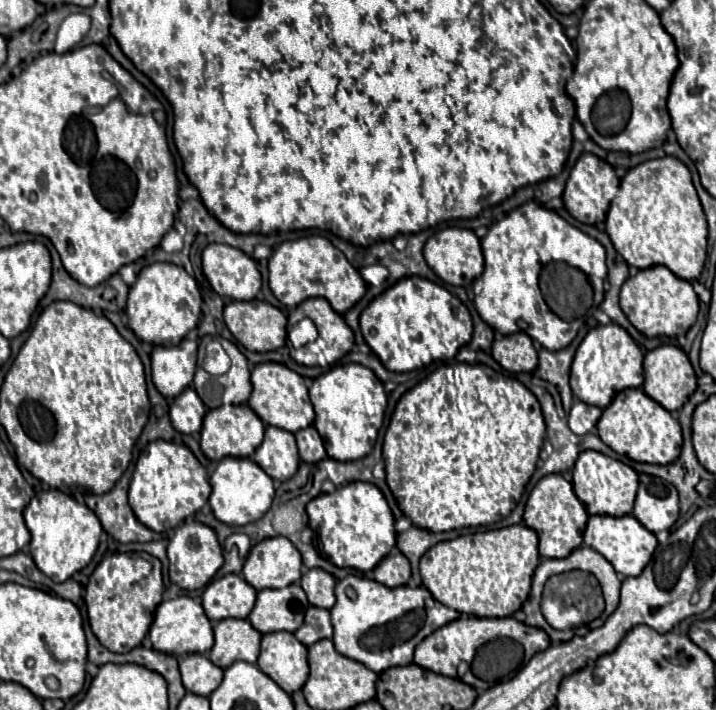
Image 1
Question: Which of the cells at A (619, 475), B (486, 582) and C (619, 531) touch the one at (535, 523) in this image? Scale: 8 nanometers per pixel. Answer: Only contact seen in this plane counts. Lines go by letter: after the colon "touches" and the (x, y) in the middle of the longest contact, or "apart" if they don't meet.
A: touches (578, 497)
B: touches (537, 537)
C: touches (584, 529)

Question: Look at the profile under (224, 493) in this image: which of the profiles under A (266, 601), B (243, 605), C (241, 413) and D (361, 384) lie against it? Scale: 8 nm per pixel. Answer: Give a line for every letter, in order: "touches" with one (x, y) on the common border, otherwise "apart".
A: apart
B: apart
C: touches (232, 456)
D: apart

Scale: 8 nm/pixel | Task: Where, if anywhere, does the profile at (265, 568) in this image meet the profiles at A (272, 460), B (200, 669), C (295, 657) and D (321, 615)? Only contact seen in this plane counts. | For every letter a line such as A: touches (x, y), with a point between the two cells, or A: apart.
A: apart
B: apart
C: apart
D: apart

